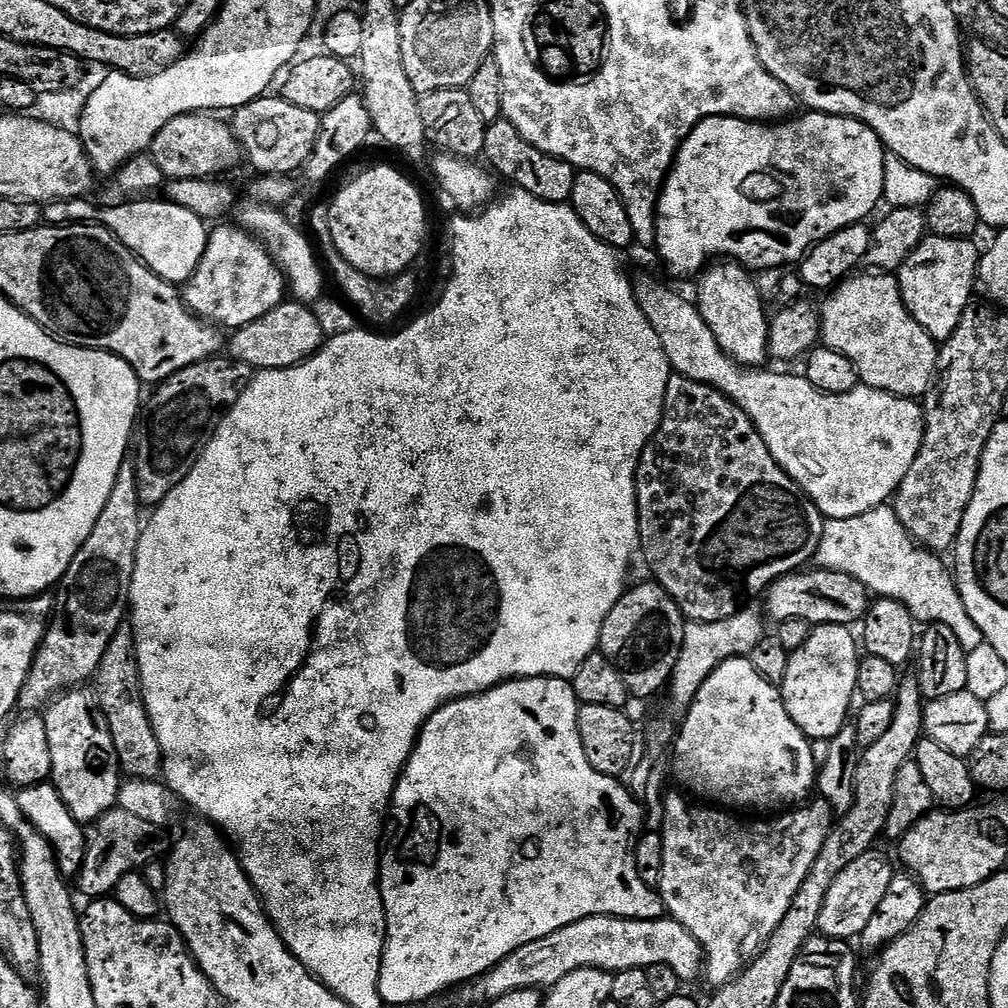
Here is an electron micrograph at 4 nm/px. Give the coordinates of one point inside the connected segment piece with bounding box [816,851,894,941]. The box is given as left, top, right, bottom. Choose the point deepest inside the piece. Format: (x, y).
(850, 903)

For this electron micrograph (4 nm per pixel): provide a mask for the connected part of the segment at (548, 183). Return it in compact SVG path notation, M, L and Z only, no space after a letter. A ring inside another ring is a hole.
M501 118L491 121L485 127L482 156L483 159L488 159L487 167L501 181L503 181L502 179L509 180L510 183L516 184L512 186L519 191L529 192L534 198L551 204L568 204L571 201L577 169L565 160L554 158L550 154L538 150L538 146L526 142L526 138L522 138L522 134L518 134L518 130L514 130L510 121Z

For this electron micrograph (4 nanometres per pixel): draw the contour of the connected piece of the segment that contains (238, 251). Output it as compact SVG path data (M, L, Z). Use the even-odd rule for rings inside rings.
M220 224L208 234L208 245L196 267L196 273L183 285L184 307L202 320L209 321L221 329L235 330L250 322L258 322L262 314L270 314L279 304L285 303L287 283L278 265L269 255L263 243L247 230L232 224Z

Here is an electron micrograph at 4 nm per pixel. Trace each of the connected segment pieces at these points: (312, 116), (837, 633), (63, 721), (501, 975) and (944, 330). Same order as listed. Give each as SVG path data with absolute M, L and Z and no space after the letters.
M265 94L235 109L231 113L230 127L243 155L257 168L257 173L266 176L296 174L303 169L314 150L314 142L320 133L321 113L294 106L280 94L272 95Z
M843 624L815 625L804 645L789 655L786 678L779 685L780 694L790 718L809 741L830 741L849 723L848 707L852 704L852 696L857 695L858 666L862 659L857 637L856 640L852 637L852 631Z
M68 690L55 697L47 705L43 717L46 738L50 741L50 782L58 794L62 794L62 802L66 802L70 814L87 826L117 807L122 773L114 742L107 727L96 717L96 697L91 691L84 691L88 690Z
M587 916L581 920L575 920L570 926L550 934L546 938L538 938L518 950L514 950L505 960L495 964L489 972L483 976L463 985L459 989L460 1000L464 1004L487 1005L490 1000L502 998L502 994L510 994L515 988L534 988L537 990L550 990L566 974L578 970L579 968L603 968L610 973L618 973L631 968L650 969L661 964L674 974L678 974L681 982L688 982L695 976L699 977L702 972L704 960L703 949L678 921L671 918L661 918L659 920L625 920L623 916Z
M931 234L902 262L898 270L900 296L918 326L926 330L929 340L943 342L958 330L958 322L973 303L972 287L978 284L981 253L971 239L942 238Z

